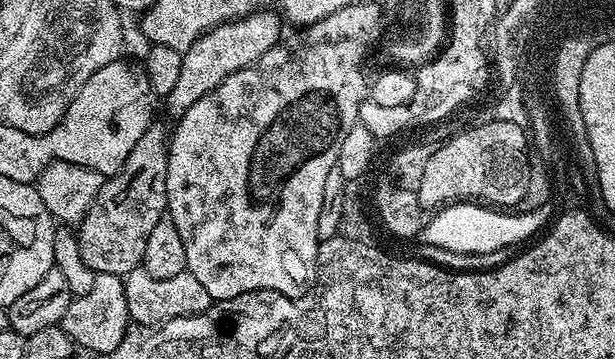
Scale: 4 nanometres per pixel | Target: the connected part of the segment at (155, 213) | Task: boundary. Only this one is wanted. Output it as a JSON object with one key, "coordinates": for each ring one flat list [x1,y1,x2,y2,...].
{"coordinates":[[155,120,150,123,143,136,136,142,129,152,127,160,117,170,109,175,96,194,96,198,89,206,88,212,78,224,76,233,80,244,80,256,84,264,97,274,120,275,125,277,130,271,141,265,145,245,148,244,149,233,157,221,166,214,167,204,167,152,169,150,169,129]]}

